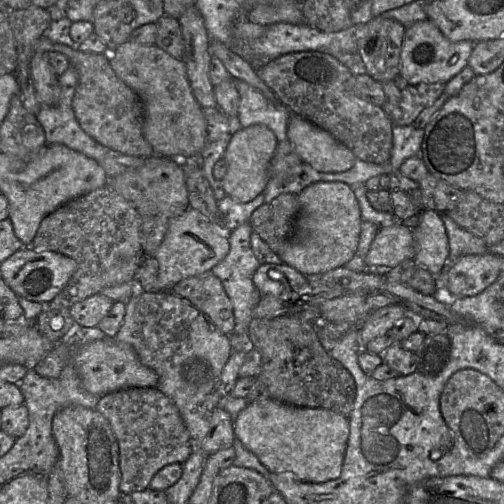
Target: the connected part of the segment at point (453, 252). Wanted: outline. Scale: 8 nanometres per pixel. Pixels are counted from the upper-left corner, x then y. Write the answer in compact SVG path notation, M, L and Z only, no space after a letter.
M445 212L439 213L445 225L449 243L449 264L465 255L490 253L486 243L457 225Z

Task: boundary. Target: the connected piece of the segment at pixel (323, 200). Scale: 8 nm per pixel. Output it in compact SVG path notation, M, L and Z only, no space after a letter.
M318 181L297 196L299 212L290 237L277 255L304 275L325 273L344 266L355 254L361 231L361 212L351 186L341 181Z

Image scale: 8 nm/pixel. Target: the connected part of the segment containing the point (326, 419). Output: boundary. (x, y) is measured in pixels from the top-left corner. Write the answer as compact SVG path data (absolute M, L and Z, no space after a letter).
M269 398L251 401L233 421L235 438L239 438L271 472L292 473L298 480L322 483L333 480L341 474L345 451L350 433L348 418L325 408L297 407Z

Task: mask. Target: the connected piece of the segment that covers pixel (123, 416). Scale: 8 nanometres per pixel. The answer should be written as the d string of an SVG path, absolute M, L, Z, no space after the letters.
M157 387L108 393L100 397L96 410L107 419L118 442L122 494L145 490L161 468L172 463L183 464L192 454L190 435L178 408Z

